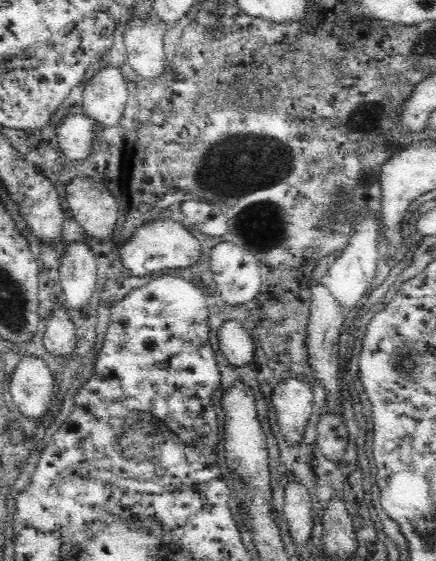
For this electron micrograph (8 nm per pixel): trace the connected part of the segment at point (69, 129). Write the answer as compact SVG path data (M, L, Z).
M83 113L67 116L56 128L56 136L68 161L86 159L93 148L92 120Z

